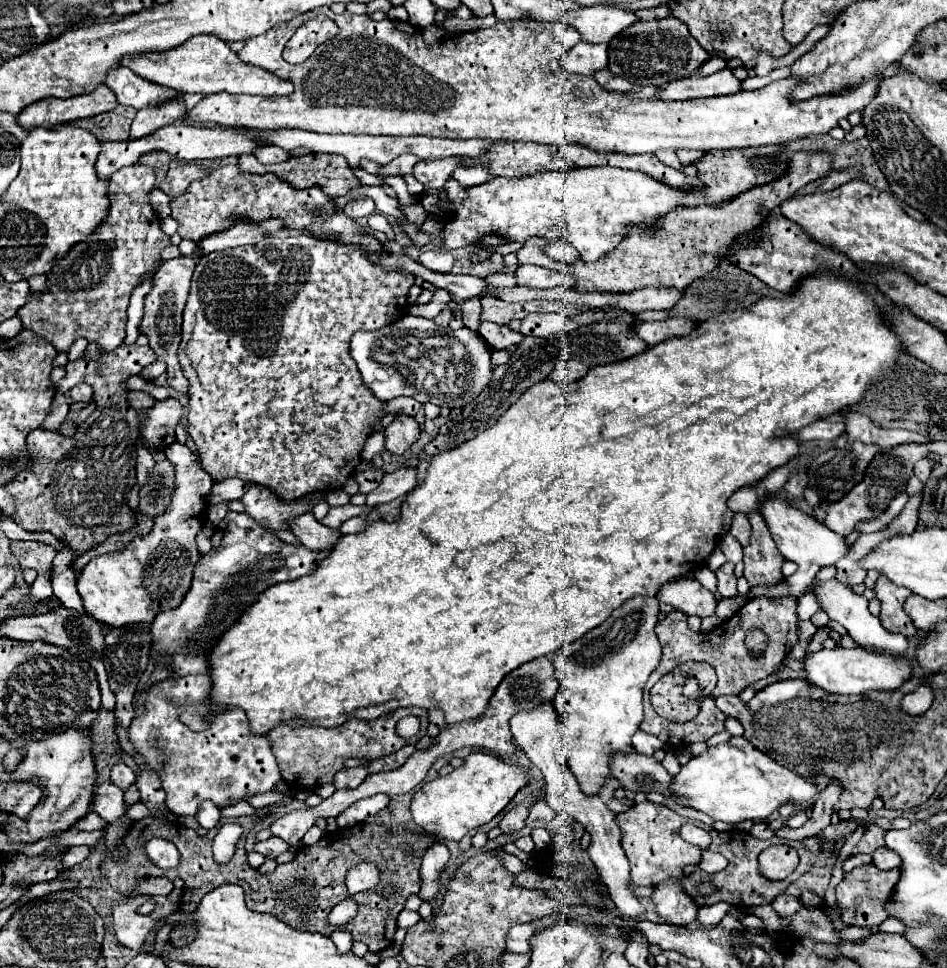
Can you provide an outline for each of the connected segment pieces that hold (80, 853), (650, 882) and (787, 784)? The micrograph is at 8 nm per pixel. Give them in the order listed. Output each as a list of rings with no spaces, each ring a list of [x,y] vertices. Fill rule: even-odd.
[[[73,846],[65,854],[61,854],[61,860],[63,860],[63,866],[65,868],[73,868],[75,864],[83,862],[89,854],[91,854],[91,848],[89,846]]]
[[[641,802],[631,806],[629,810],[621,812],[615,816],[621,828],[621,846],[625,850],[625,856],[629,858],[631,864],[631,882],[635,886],[657,886],[659,882],[667,878],[679,878],[683,892],[691,894],[697,882],[703,880],[703,876],[709,876],[701,870],[695,870],[691,876],[683,876],[683,866],[693,864],[697,866],[701,862],[701,848],[687,844],[679,836],[679,828],[689,822],[689,818],[683,818],[669,810],[663,804],[653,804],[653,802]]]
[[[735,736],[731,742],[711,746],[681,766],[669,782],[669,792],[671,802],[683,808],[701,810],[711,816],[711,820],[739,824],[743,820],[761,822],[789,800],[809,804],[817,792],[817,784],[811,778],[789,772],[763,752],[757,752],[743,736]]]

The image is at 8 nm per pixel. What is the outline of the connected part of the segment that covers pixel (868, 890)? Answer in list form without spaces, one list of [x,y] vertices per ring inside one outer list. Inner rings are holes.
[[[873,864],[855,868],[853,872],[845,874],[845,878],[839,882],[835,890],[837,906],[841,910],[841,922],[845,926],[879,926],[887,918],[883,906],[893,892],[893,884],[897,884],[897,876],[899,876],[899,868],[883,872],[877,870]],[[857,898],[861,898],[861,902],[857,902]]]

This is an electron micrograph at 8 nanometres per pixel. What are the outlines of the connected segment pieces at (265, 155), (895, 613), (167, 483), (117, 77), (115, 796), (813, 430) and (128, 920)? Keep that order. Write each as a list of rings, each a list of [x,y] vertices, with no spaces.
[[[265,146],[265,148],[259,148],[257,152],[253,152],[261,164],[275,164],[275,162],[285,162],[291,158],[291,154],[283,148],[277,148],[277,146]]]
[[[885,576],[877,578],[875,584],[875,596],[881,602],[881,614],[879,620],[889,632],[897,632],[903,636],[917,636],[917,628],[913,628],[913,622],[903,612],[903,602],[911,592],[907,588],[889,584]]]
[[[169,460],[157,462],[153,472],[149,474],[149,480],[139,490],[139,508],[133,512],[133,516],[137,516],[137,512],[149,518],[161,516],[169,506],[173,492],[175,492],[175,466]]]
[[[125,66],[113,68],[109,76],[105,78],[105,84],[117,94],[119,104],[133,106],[133,108],[145,108],[149,104],[161,104],[163,100],[181,96],[173,88],[165,88],[159,84],[153,84],[149,80],[143,80],[135,72],[131,72]]]
[[[111,781],[99,785],[91,798],[91,810],[99,812],[99,816],[109,824],[115,822],[119,816],[125,814],[125,800],[121,788],[117,788]]]
[[[829,416],[825,420],[815,420],[813,424],[801,428],[795,438],[801,442],[813,442],[813,440],[835,440],[841,432],[845,432],[845,422],[843,418],[837,416]]]
[[[129,896],[125,902],[119,902],[113,906],[113,928],[117,940],[131,948],[131,950],[143,950],[145,936],[153,930],[155,920],[151,916],[137,914],[137,908],[145,902],[149,902],[149,896]]]

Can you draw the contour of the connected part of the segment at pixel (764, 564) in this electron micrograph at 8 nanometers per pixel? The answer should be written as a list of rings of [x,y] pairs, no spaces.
[[[749,512],[747,514],[753,534],[749,540],[749,546],[745,546],[745,578],[751,584],[777,584],[783,580],[781,566],[783,566],[783,556],[779,554],[769,528],[765,520],[761,518],[759,512]]]

